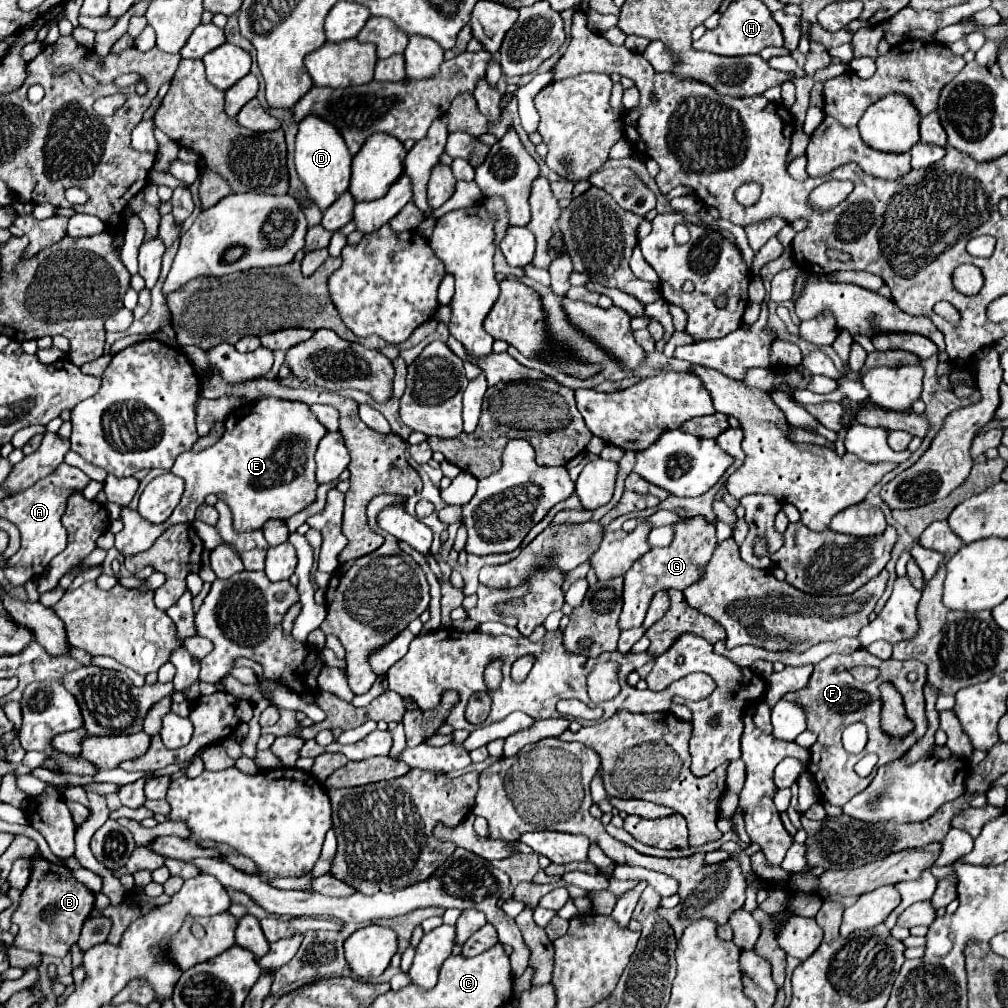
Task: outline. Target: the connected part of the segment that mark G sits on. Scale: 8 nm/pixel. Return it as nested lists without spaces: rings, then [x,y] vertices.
[[[693,516],[683,518],[681,522],[673,524],[673,542],[665,548],[651,548],[647,554],[643,554],[625,574],[625,590],[623,590],[623,610],[619,616],[619,628],[637,628],[643,624],[645,612],[649,608],[649,602],[655,592],[659,590],[685,590],[689,584],[697,582],[701,576],[701,566],[705,566],[713,554],[713,548],[717,544],[715,538],[715,524],[705,520],[705,516]]]

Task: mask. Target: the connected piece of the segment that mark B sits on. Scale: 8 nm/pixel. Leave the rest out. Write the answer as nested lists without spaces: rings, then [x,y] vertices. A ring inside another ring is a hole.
[[[37,850],[29,858],[29,864],[31,864],[29,884],[21,892],[21,904],[11,916],[11,922],[19,924],[19,934],[15,936],[13,946],[33,950],[37,954],[63,958],[73,946],[73,942],[79,940],[81,926],[93,910],[95,894],[89,892],[89,888],[83,886],[73,876],[73,870],[69,870],[65,860],[49,862]]]

